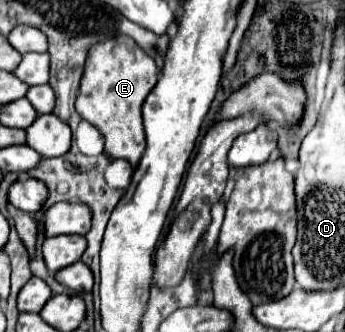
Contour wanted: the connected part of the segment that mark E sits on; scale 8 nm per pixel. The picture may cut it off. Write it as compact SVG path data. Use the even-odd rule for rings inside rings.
M118 36L104 44L92 46L86 70L80 82L80 92L76 98L78 114L90 122L104 136L104 154L112 160L124 158L132 168L138 166L142 152L146 148L144 128L142 128L142 102L156 84L156 64L154 60L128 36Z

